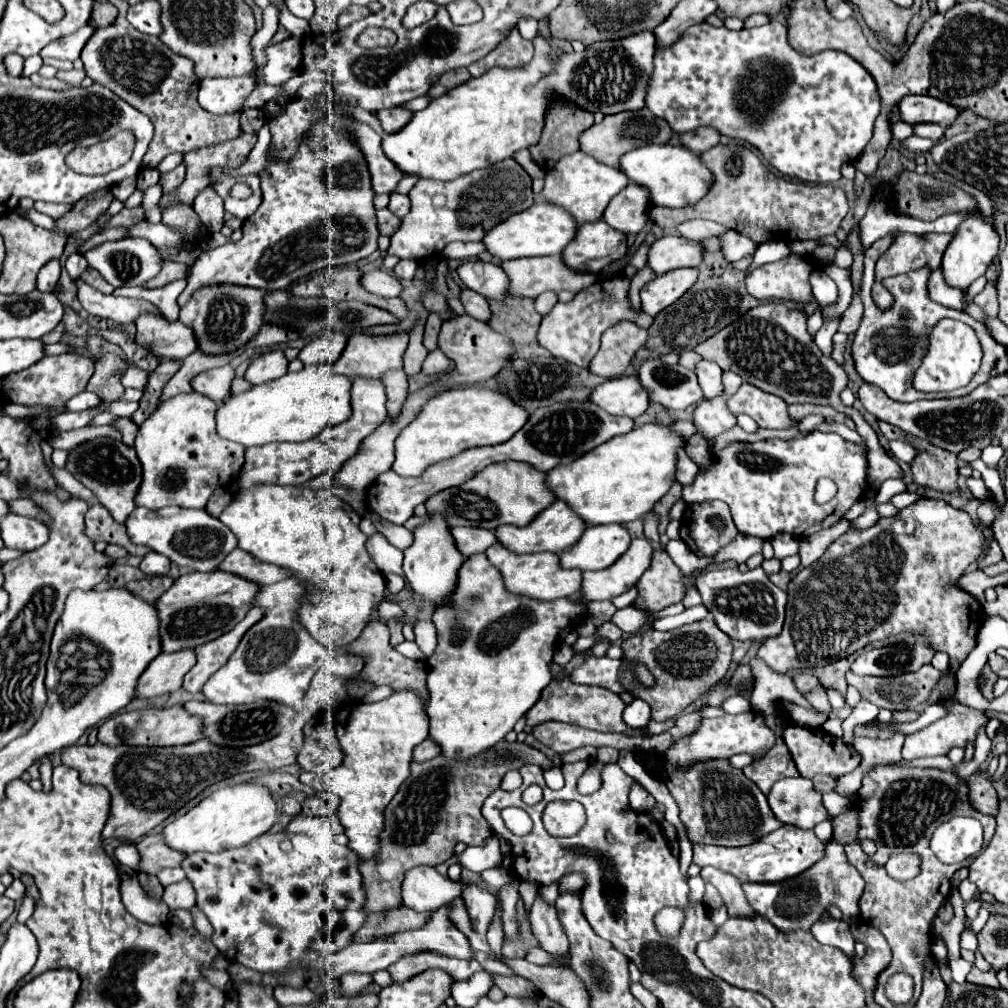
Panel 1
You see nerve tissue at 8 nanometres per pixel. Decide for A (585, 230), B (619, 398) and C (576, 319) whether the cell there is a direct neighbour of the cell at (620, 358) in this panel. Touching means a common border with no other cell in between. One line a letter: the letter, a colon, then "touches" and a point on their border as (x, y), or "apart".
A: apart
B: touches (615, 377)
C: touches (611, 327)

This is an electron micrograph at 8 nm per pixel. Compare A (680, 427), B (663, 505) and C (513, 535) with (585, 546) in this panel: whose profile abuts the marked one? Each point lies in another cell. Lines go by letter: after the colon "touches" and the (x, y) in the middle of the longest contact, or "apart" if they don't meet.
A: apart
B: apart
C: touches (574, 542)

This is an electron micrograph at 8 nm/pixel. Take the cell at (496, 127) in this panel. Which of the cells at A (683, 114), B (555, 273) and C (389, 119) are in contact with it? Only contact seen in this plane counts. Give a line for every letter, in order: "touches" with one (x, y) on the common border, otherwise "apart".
A: touches (650, 77)
B: apart
C: touches (396, 130)

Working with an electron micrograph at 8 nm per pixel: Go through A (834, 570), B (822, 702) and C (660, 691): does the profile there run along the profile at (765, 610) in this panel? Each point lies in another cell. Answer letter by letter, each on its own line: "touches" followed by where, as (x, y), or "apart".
A: touches (784, 617)
B: apart
C: touches (720, 628)

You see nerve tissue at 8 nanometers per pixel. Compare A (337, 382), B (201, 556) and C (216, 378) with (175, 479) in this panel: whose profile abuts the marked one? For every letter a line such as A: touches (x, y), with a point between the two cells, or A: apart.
A: touches (220, 436)
B: touches (168, 506)
C: touches (206, 396)

